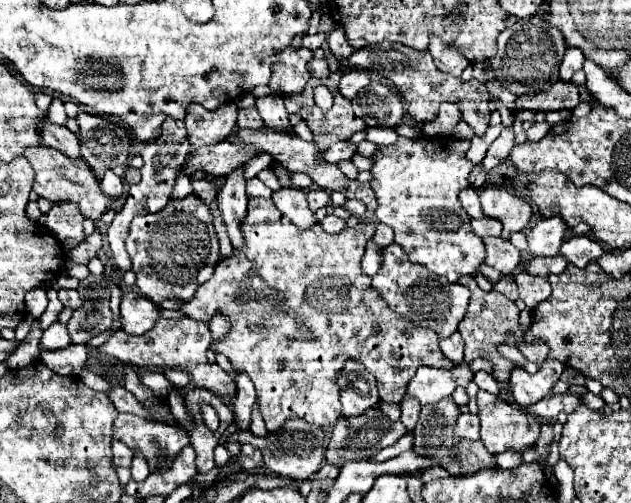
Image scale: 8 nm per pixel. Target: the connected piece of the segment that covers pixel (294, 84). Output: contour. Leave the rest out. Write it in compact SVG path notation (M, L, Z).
M286 47L278 51L278 61L272 67L272 79L268 87L274 91L274 95L290 95L290 93L302 93L306 87L306 81L310 79L308 61L312 59L312 51L300 47Z

